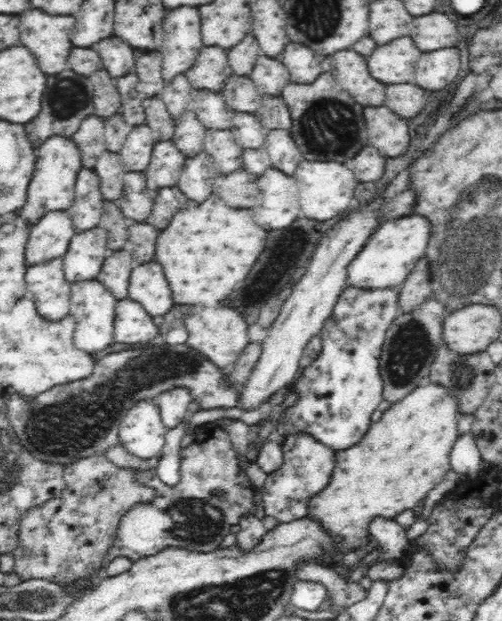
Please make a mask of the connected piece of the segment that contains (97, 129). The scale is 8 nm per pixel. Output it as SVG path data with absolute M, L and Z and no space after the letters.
M96 115L85 118L71 139L81 152L81 167L93 169L105 144L104 121Z

